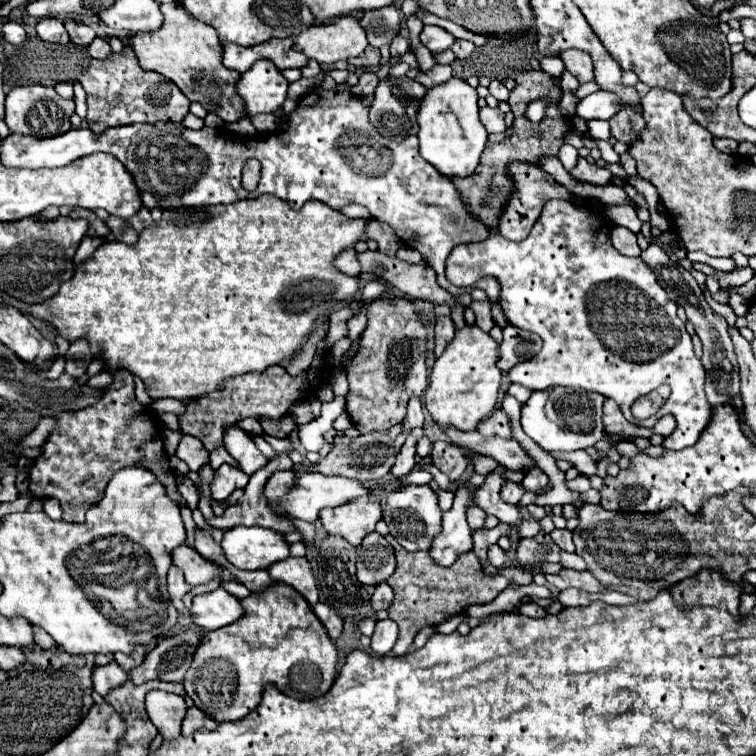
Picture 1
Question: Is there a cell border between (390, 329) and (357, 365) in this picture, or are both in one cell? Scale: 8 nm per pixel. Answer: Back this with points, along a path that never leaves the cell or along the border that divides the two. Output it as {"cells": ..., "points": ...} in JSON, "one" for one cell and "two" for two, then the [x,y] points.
{"cells":"one","points":[[365,366]]}

